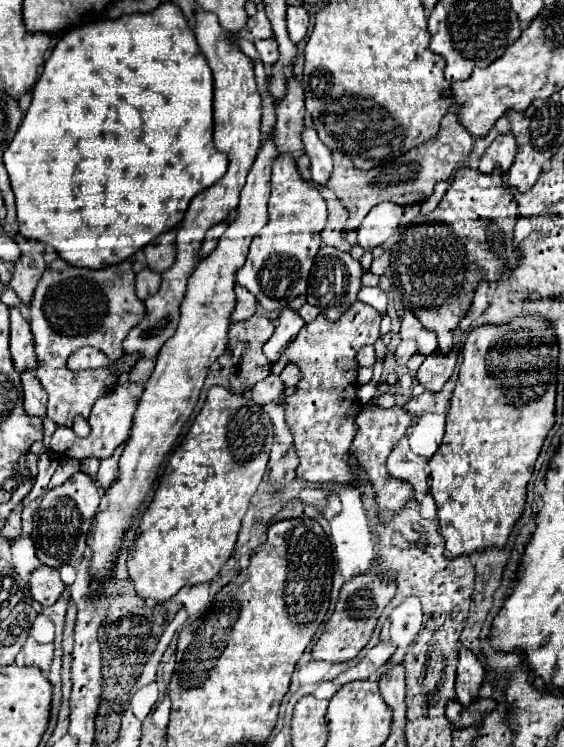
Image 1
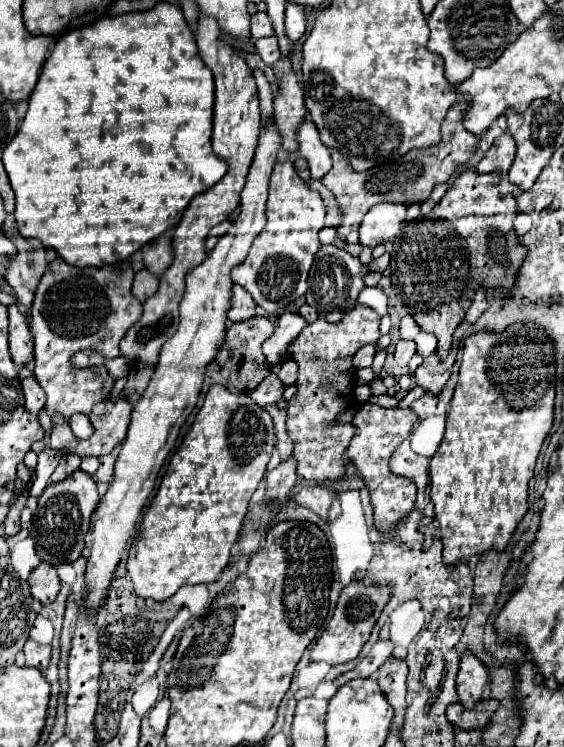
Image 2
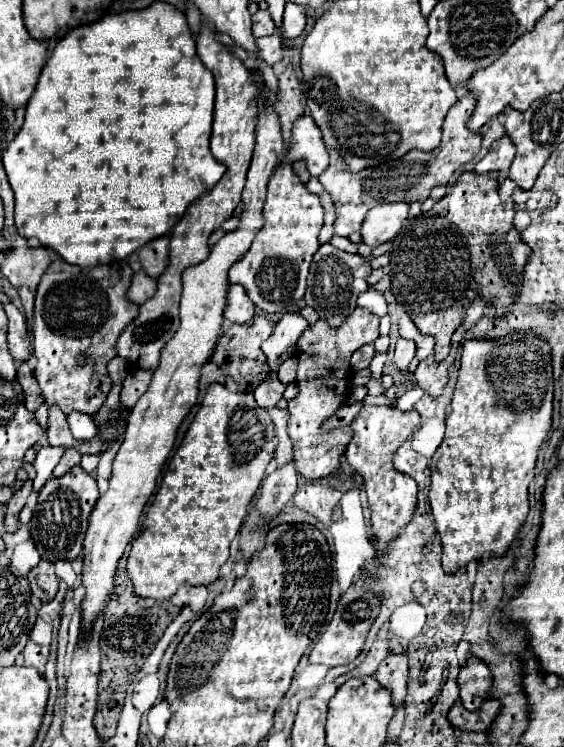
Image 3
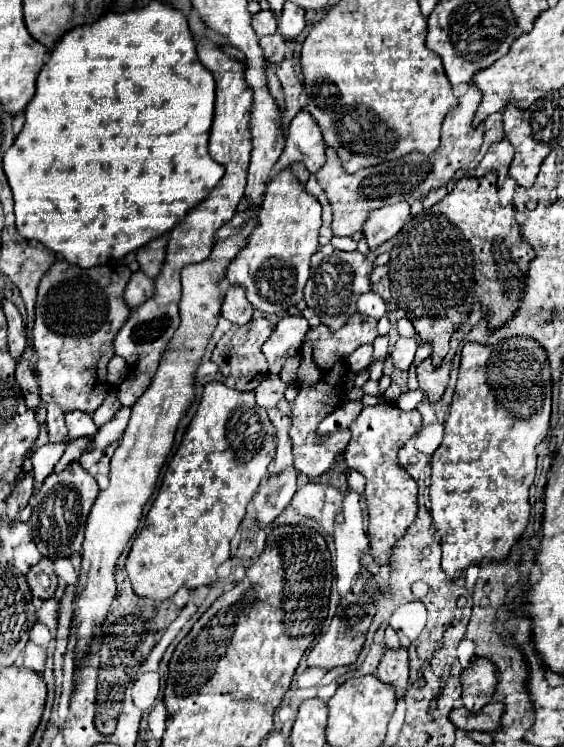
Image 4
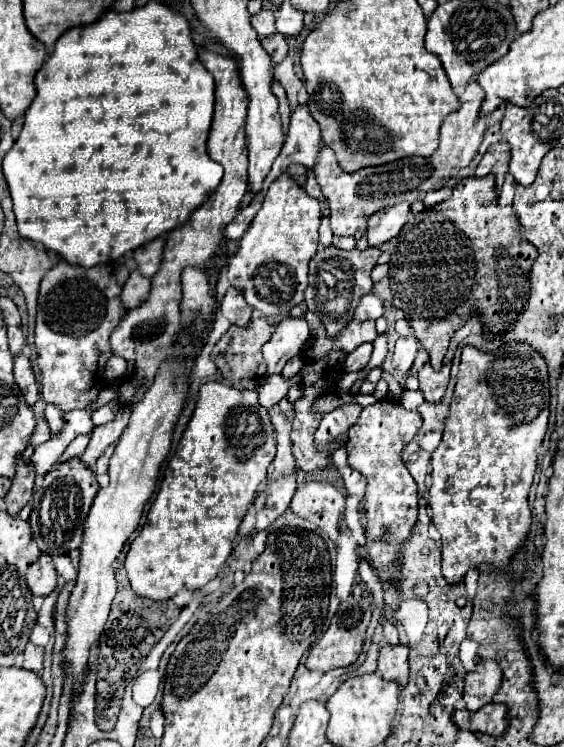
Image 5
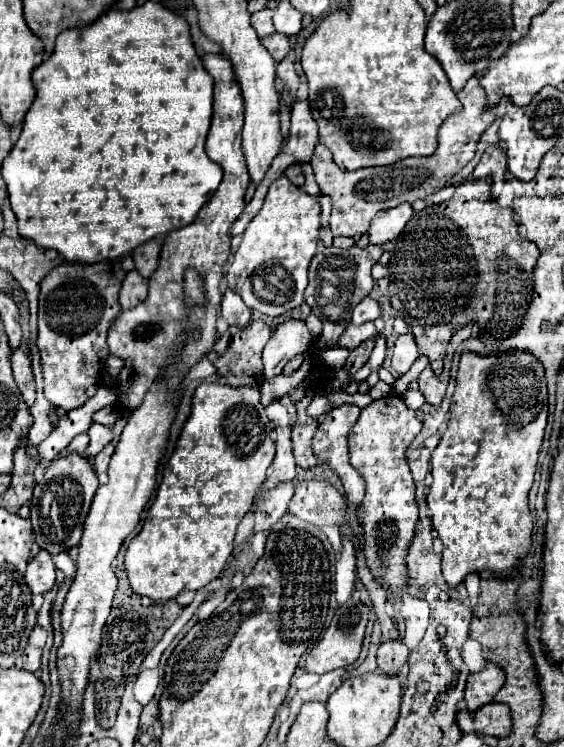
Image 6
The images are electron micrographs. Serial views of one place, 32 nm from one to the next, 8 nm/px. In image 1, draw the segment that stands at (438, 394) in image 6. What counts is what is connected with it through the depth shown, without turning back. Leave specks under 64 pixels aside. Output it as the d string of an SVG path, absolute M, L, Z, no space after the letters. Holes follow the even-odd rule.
M452 350L448 356L440 356L438 352L426 356L424 364L416 372L418 384L422 384L430 392L440 392L440 388L448 382L450 374L454 370L456 356L458 356L456 350Z

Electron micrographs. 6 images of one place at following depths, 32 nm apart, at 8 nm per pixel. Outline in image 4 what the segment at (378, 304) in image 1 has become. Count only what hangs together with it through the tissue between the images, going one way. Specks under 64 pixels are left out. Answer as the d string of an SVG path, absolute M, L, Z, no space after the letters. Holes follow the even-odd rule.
M366 292L358 300L358 312L360 316L372 316L372 318L382 318L386 314L386 304L376 292Z

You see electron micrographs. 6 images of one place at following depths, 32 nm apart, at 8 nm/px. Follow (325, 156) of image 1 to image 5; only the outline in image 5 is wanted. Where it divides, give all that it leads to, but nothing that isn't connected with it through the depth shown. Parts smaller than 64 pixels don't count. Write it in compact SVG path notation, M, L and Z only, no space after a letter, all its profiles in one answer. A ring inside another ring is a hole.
M298 104L296 106L296 110L292 112L292 120L290 120L290 130L288 130L288 138L286 138L286 142L284 142L284 146L282 146L282 152L280 152L280 156L274 160L274 164L272 164L272 170L268 172L268 176L266 176L266 180L264 180L264 184L262 184L262 190L254 196L254 200L246 206L246 220L236 220L236 222L232 222L230 226L228 226L228 238L240 238L244 232L246 232L246 228L248 228L248 224L252 222L252 218L256 216L256 212L260 210L260 206L262 206L262 200L264 200L264 196L266 196L266 190L268 190L268 186L282 174L282 172L286 172L286 168L292 164L292 162L296 162L296 164L304 164L304 166L308 166L308 168L312 168L314 164L316 164L316 156L318 156L318 148L320 148L320 128L318 128L318 124L316 124L316 120L312 118L312 114L308 112L308 106L306 104Z

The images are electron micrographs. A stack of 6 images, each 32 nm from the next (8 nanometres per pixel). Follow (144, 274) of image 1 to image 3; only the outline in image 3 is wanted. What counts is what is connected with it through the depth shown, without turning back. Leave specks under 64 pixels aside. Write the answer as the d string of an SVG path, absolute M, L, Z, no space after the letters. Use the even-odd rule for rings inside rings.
M136 272L132 276L132 284L128 288L128 300L132 300L134 304L144 304L144 300L148 300L152 294L156 292L156 280L150 278L146 272Z

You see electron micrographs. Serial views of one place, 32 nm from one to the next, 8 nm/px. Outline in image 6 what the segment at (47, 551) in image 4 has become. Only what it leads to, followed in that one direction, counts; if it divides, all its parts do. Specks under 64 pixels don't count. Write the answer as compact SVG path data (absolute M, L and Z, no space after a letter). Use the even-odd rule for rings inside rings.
M66 450L60 452L58 458L54 458L54 462L44 472L42 480L34 484L34 494L30 500L30 520L40 548L48 550L50 554L58 554L80 542L82 524L88 516L96 488L98 478L88 458L84 458L78 452L66 454Z

